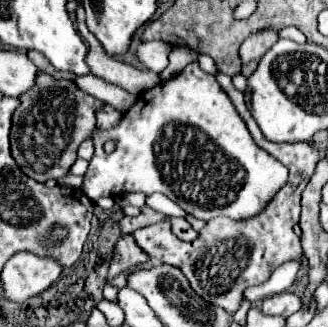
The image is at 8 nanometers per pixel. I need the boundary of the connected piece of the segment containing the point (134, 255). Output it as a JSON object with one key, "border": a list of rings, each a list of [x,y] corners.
{"border":[[[131,234],[129,236],[121,236],[121,240],[115,246],[109,278],[115,278],[119,272],[123,272],[127,268],[135,268],[139,264],[145,264],[147,260],[149,260],[149,256],[135,244]]]}

